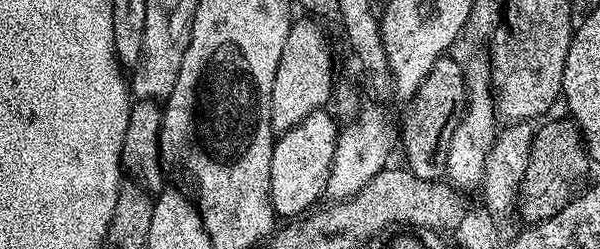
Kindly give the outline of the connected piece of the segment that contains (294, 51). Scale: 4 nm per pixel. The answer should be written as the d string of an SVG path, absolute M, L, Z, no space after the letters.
M298 18L290 26L279 57L279 69L275 69L275 85L271 85L271 125L277 133L289 131L312 111L322 110L335 91L333 55L329 52L325 31L316 18L308 18Z

